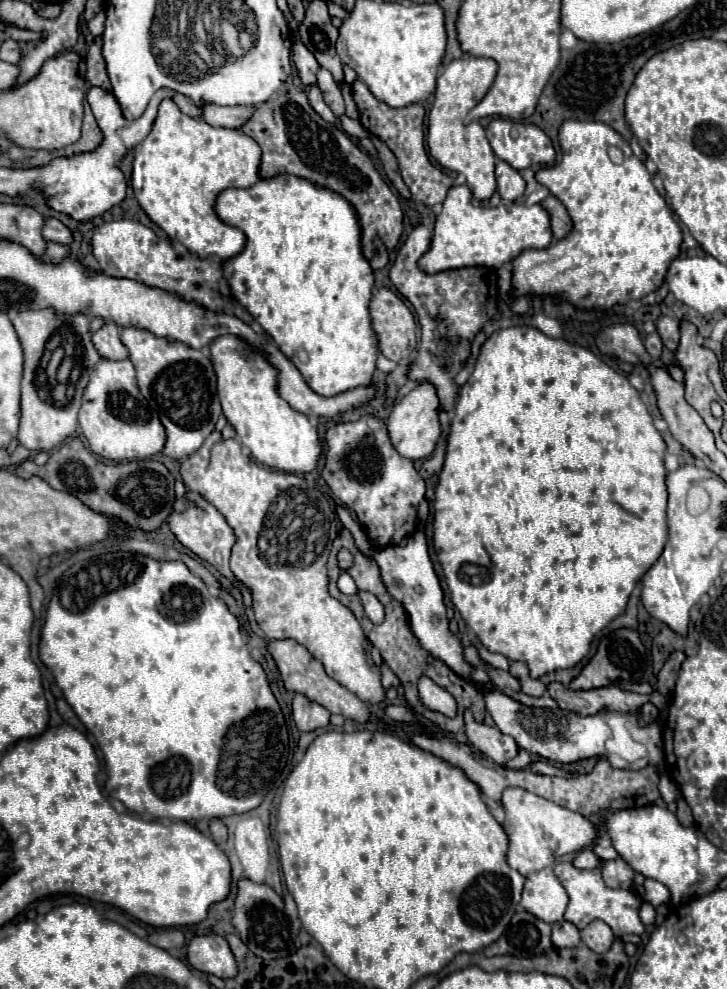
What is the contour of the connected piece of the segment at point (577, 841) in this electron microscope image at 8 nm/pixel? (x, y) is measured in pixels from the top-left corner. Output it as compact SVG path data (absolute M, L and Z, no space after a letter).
M522 788L504 790L502 810L510 824L510 826L504 826L510 840L508 864L516 868L522 876L526 876L520 906L532 916L540 918L542 922L554 924L564 918L564 910L568 906L568 894L564 886L560 886L558 878L552 874L552 866L556 864L556 858L570 854L570 850L582 850L586 846L596 844L598 828L582 814L562 808Z

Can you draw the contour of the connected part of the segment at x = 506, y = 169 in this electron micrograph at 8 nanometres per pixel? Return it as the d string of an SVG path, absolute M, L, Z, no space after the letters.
M496 162L496 180L498 180L498 194L504 200L516 200L524 194L524 180L518 170L514 170L508 162Z

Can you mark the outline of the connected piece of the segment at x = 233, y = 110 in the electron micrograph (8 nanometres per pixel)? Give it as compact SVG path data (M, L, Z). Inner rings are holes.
M202 104L202 120L210 126L224 126L224 128L240 128L250 116L252 106L216 106L216 104Z

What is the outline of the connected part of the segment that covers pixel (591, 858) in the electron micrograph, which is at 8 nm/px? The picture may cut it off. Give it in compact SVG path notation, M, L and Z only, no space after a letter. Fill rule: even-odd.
M586 848L586 850L582 850L582 852L574 858L574 866L576 866L576 868L584 868L584 870L602 868L602 866L604 866L604 860L602 860L592 848Z

